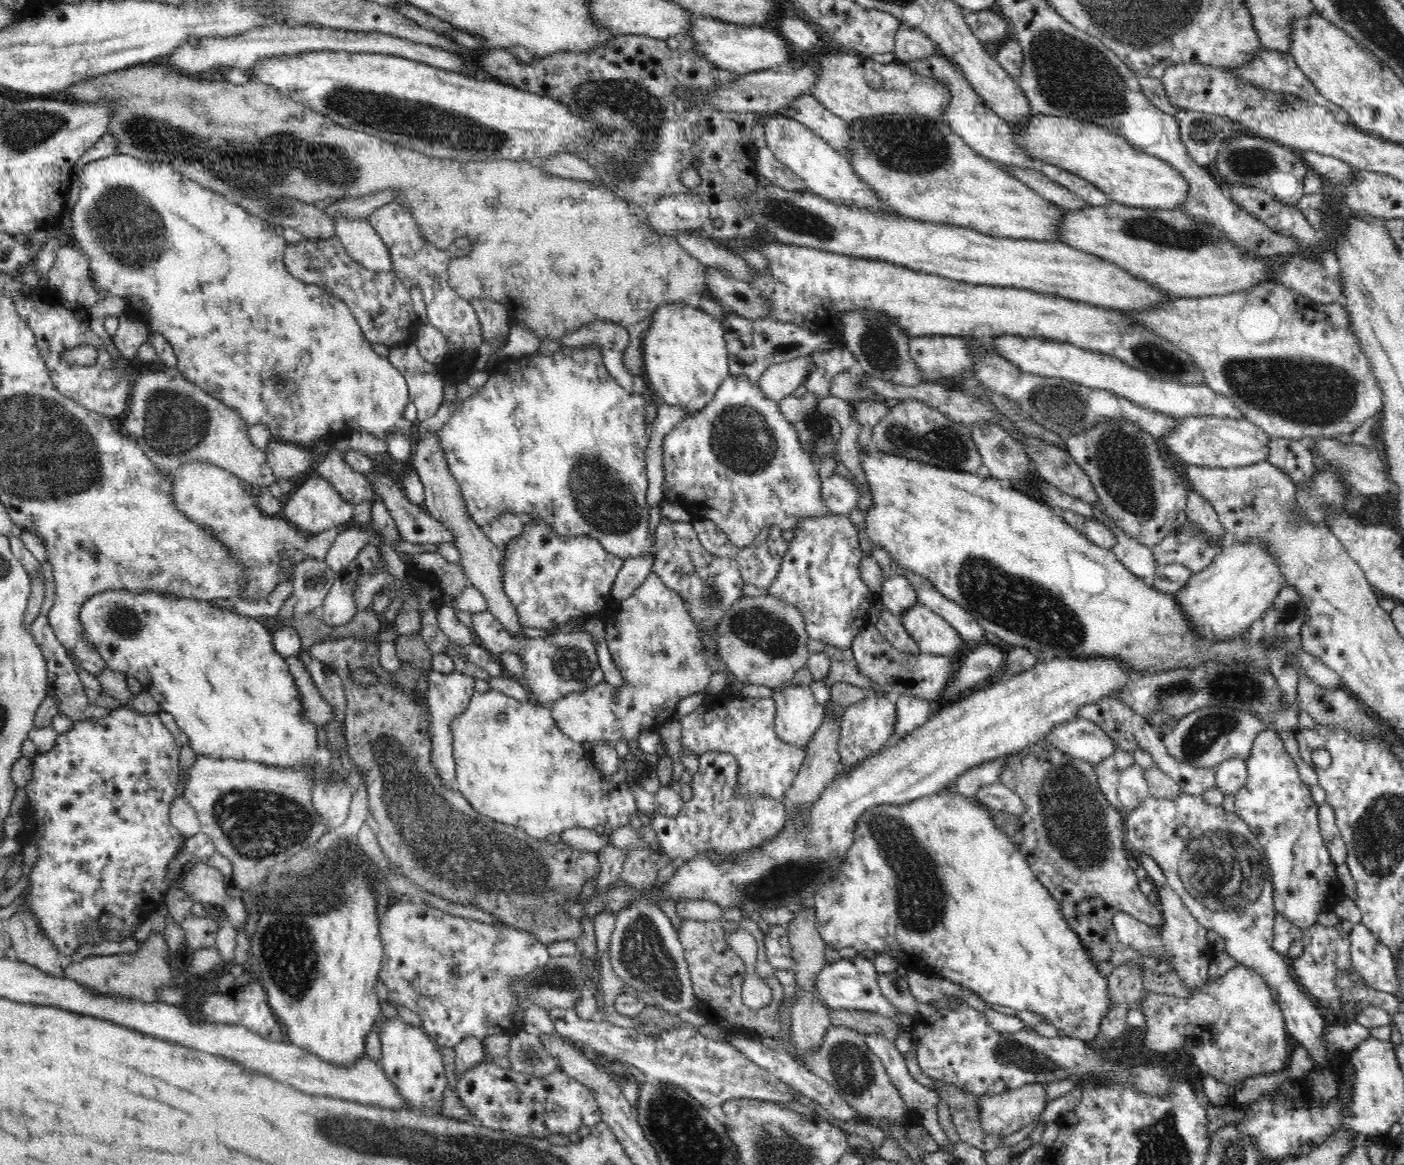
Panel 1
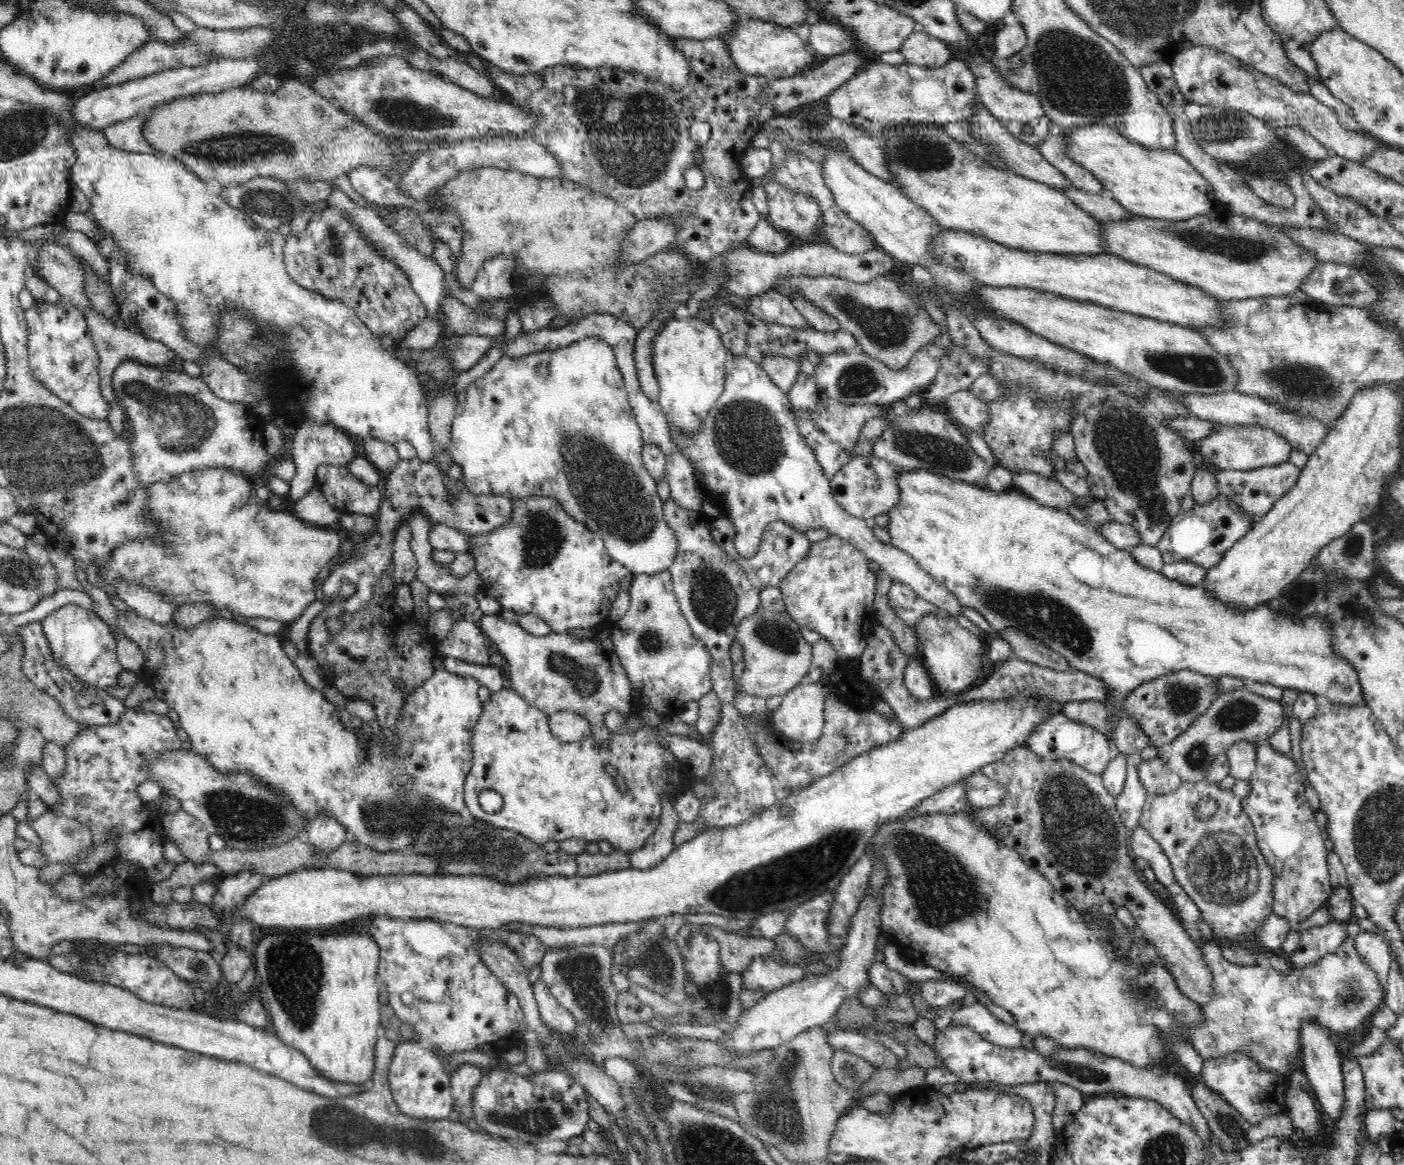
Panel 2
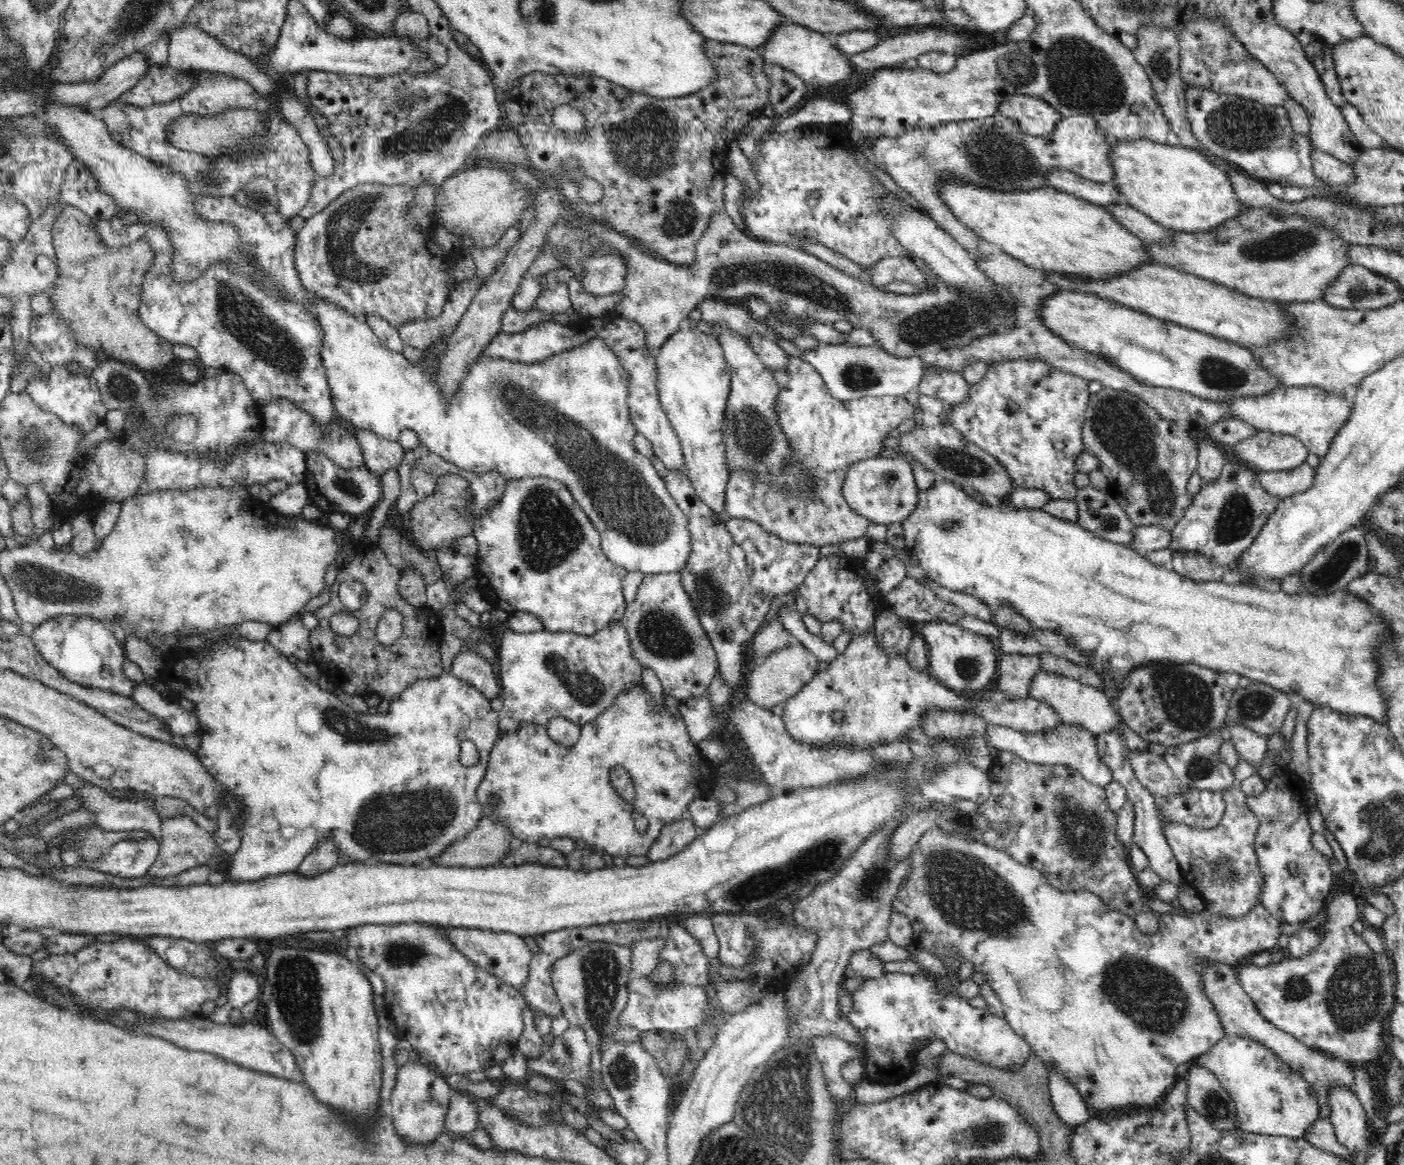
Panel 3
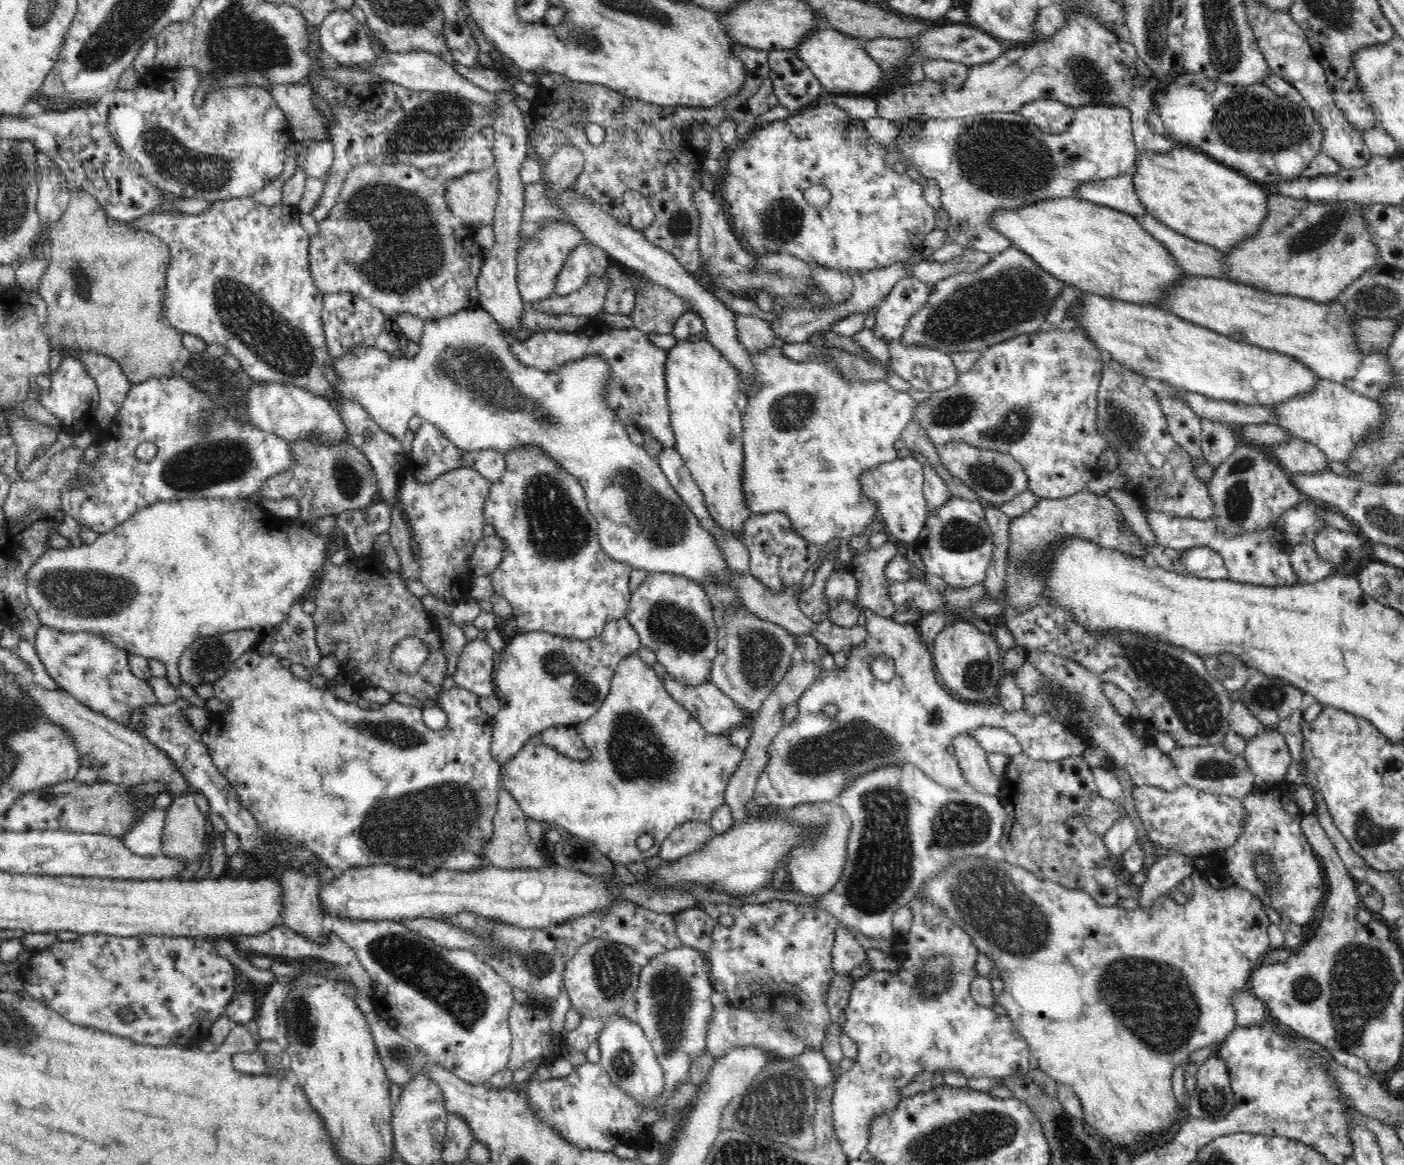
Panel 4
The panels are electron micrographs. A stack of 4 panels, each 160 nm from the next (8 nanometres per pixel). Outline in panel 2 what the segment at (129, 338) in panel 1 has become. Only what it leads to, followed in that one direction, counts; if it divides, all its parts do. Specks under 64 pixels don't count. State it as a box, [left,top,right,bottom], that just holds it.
[112,360,272,486]

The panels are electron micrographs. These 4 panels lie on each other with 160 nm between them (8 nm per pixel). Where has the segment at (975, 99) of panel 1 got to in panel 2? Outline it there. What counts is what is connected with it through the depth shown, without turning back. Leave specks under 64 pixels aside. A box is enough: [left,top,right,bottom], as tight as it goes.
[965,101,1074,190]

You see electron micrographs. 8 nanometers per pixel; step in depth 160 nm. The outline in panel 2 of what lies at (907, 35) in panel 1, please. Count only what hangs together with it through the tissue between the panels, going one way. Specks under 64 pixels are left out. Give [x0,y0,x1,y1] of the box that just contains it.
[899,31,952,68]

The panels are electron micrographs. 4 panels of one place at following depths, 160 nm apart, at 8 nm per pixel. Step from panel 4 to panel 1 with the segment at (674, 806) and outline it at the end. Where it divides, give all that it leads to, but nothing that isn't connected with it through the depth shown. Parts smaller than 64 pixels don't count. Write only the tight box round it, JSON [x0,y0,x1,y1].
[451,688,640,839]

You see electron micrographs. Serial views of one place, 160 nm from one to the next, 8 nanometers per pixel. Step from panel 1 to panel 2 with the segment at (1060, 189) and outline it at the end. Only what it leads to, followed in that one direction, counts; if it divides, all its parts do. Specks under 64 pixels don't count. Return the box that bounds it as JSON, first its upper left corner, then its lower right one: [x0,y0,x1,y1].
[1060,187,1134,221]

